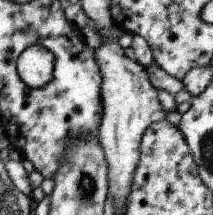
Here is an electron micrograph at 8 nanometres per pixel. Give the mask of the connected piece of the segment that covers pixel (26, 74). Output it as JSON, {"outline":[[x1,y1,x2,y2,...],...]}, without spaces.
{"outline":[[39,45,28,46,16,60,19,78,32,89,47,84,52,78,54,56]]}

